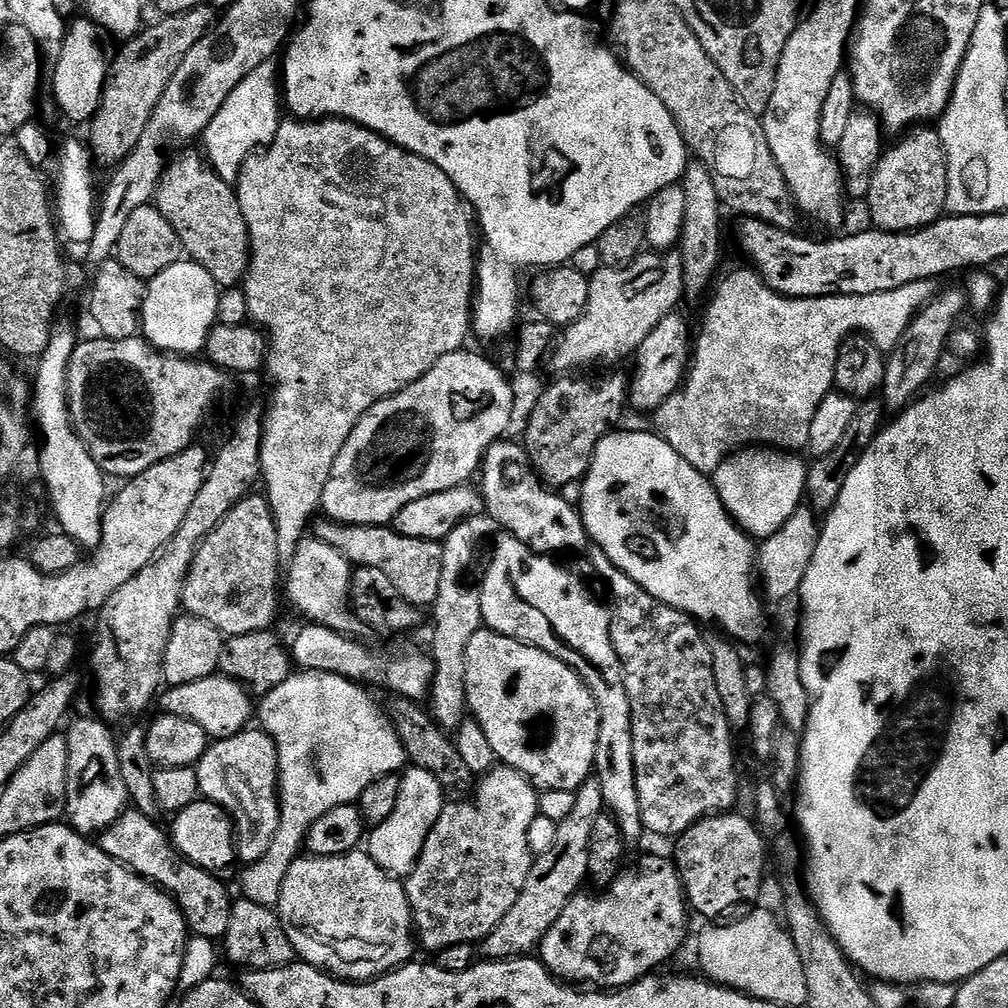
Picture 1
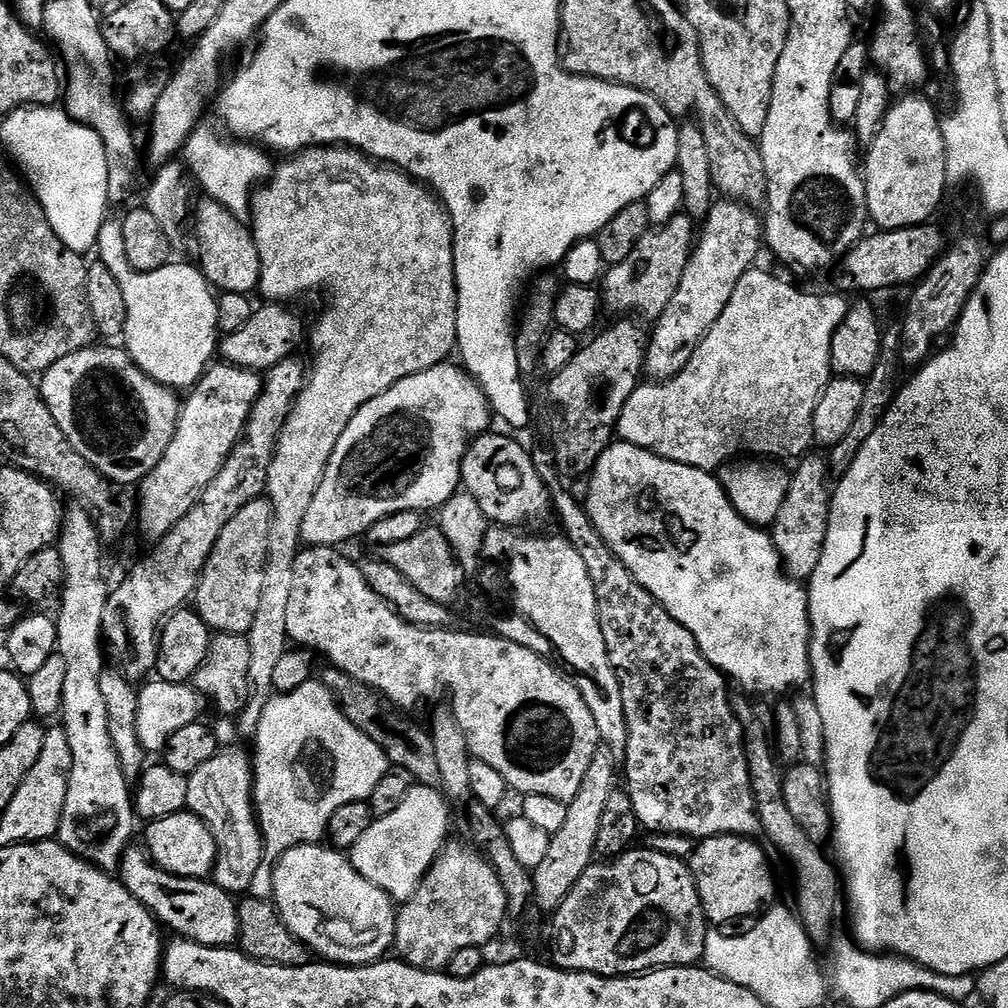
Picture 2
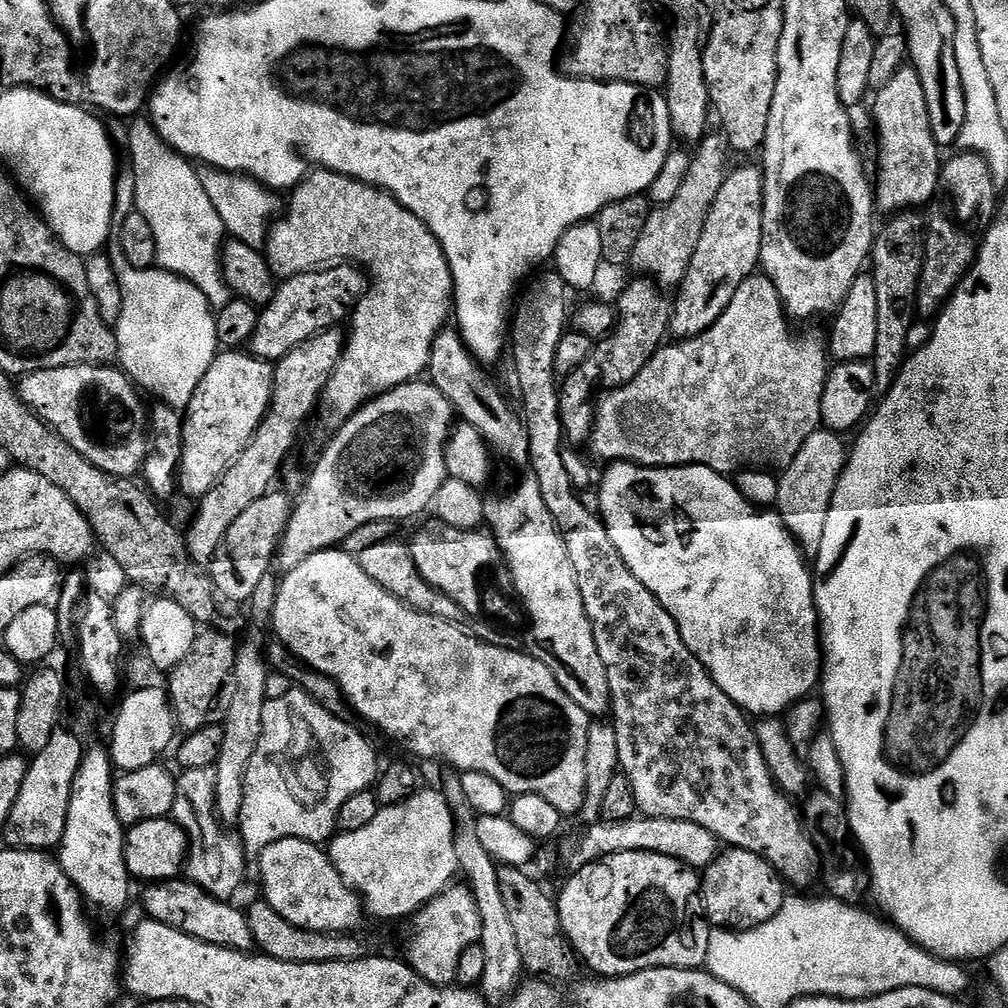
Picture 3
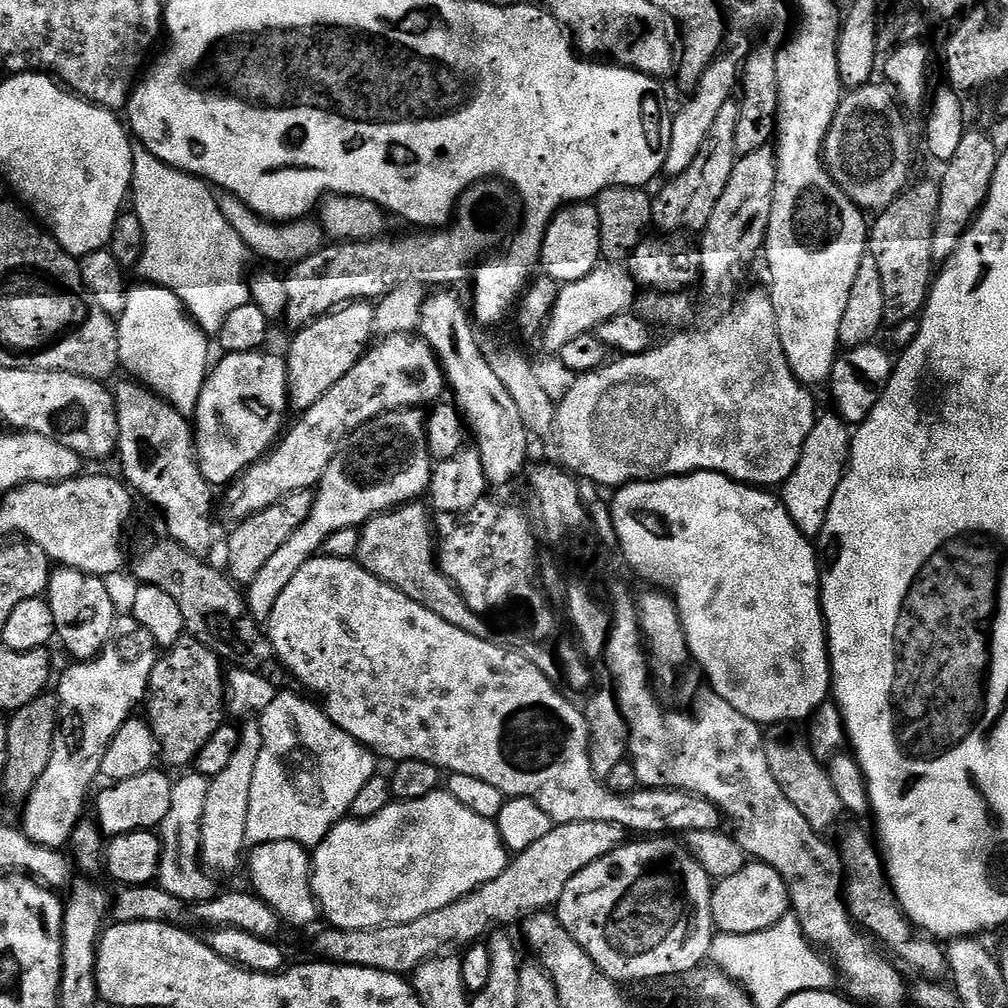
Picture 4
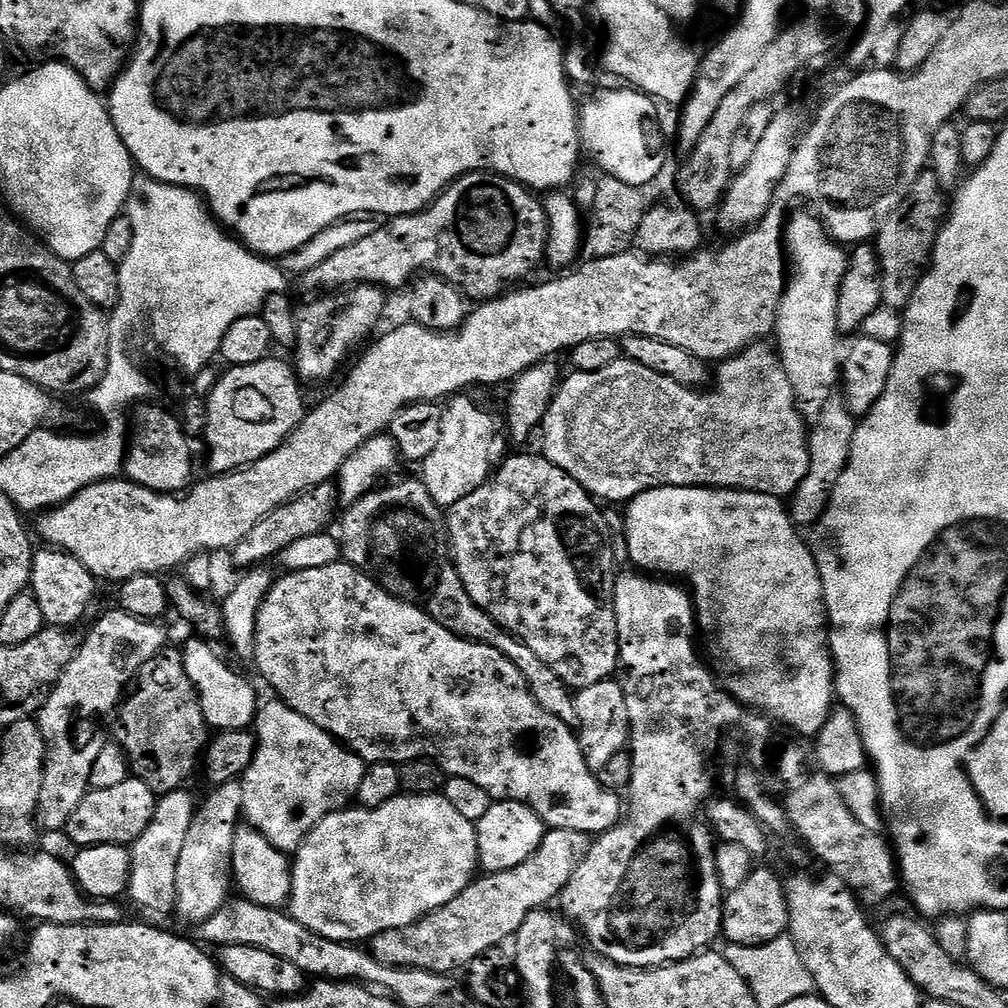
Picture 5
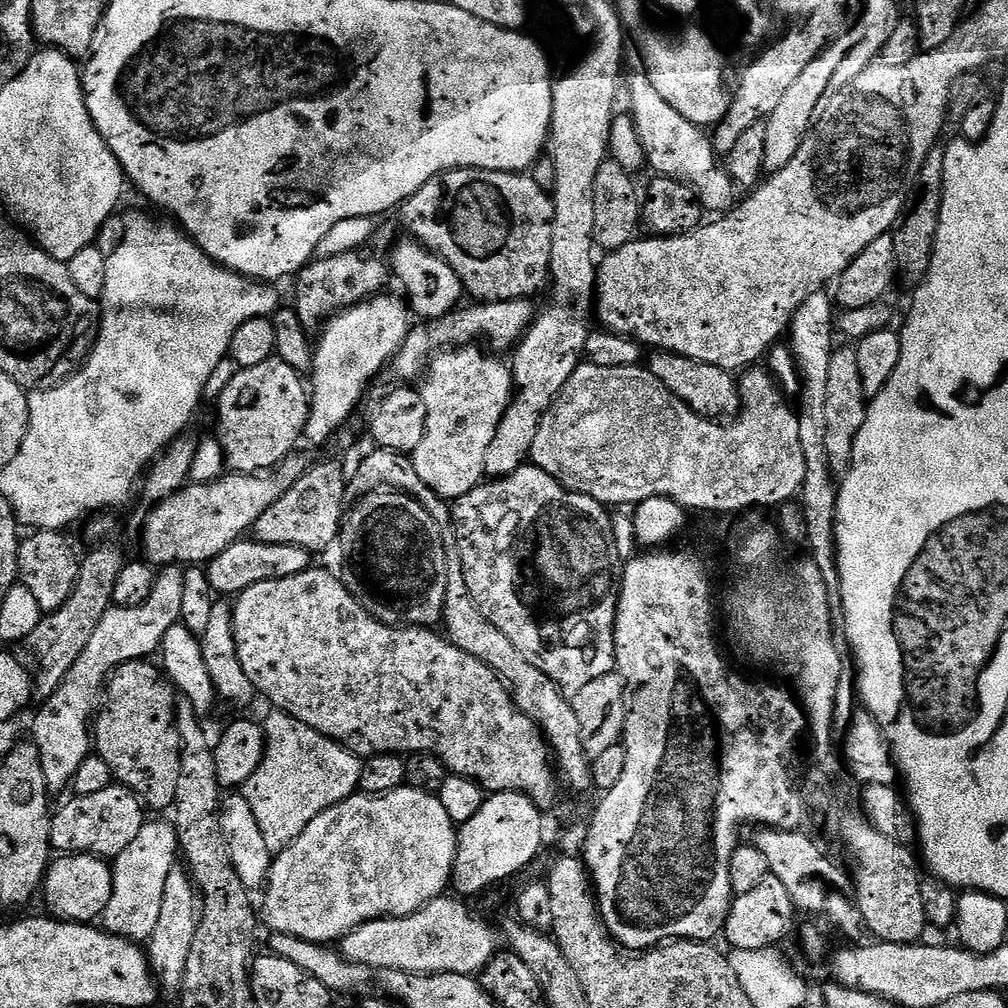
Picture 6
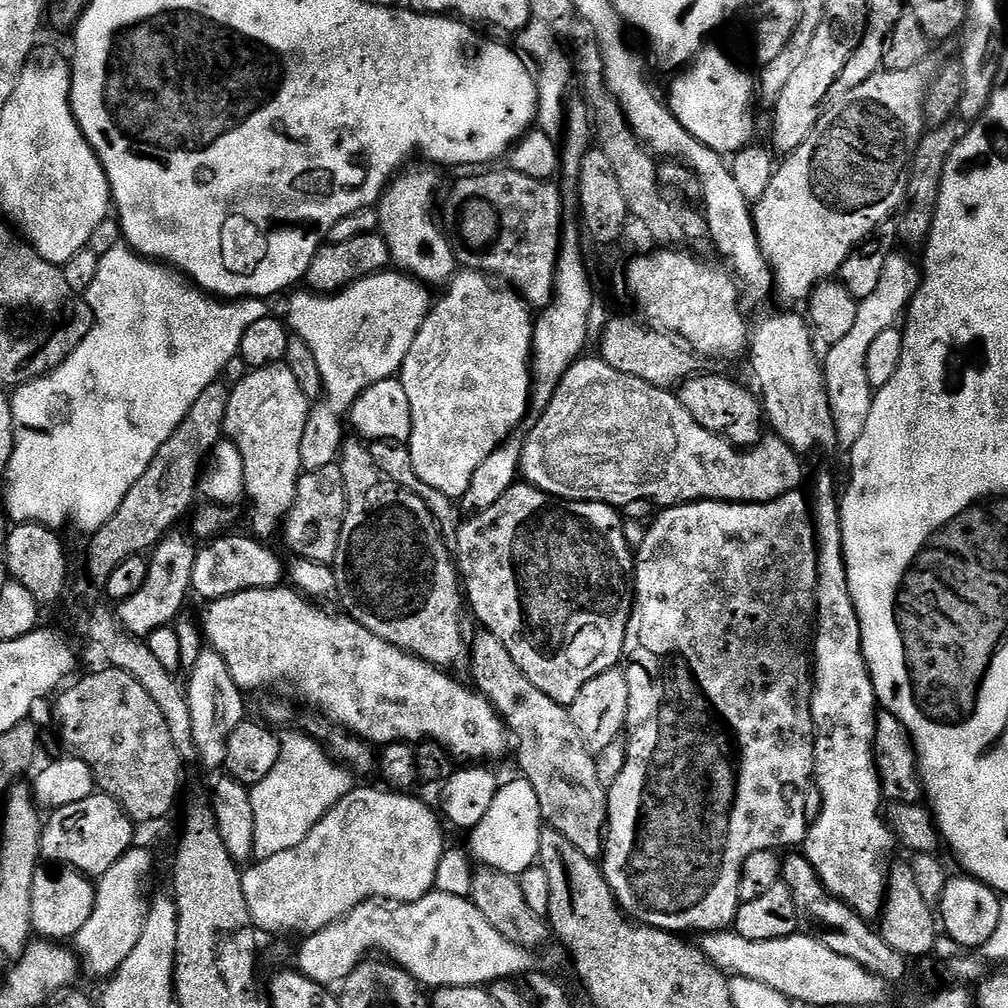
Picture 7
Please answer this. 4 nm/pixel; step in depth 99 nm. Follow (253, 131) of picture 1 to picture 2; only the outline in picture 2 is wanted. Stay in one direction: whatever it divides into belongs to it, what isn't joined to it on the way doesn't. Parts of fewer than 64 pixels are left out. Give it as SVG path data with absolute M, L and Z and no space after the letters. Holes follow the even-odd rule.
M197 126L192 131L192 136L184 144L182 160L188 163L193 178L200 183L207 199L226 206L230 214L247 217L252 206L252 193L261 187L274 171L274 160L271 160L273 157L255 143L237 142L227 135L219 136L212 128L204 127Z

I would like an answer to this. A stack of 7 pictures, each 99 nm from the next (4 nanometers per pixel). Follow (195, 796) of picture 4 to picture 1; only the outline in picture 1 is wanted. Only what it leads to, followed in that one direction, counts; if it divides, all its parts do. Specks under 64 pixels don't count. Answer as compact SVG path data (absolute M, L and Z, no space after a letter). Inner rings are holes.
M247 728L228 739L215 741L195 765L201 797L223 808L233 821L234 843L237 859L245 865L260 861L278 832L281 821L279 802L279 772L276 740L260 728Z

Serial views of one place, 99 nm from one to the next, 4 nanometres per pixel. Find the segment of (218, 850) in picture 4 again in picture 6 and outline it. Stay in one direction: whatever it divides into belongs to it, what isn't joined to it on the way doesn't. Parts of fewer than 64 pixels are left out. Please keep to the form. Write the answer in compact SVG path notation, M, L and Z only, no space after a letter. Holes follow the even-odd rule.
M183 867L172 868L170 878L166 878L166 894L162 894L162 911L158 914L157 924L154 925L154 934L146 942L152 971L163 987L164 984L168 988L181 987L186 958L190 958L190 946L194 946L194 934L198 934L201 907L202 901L192 877Z

